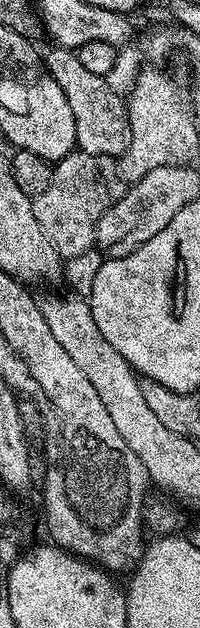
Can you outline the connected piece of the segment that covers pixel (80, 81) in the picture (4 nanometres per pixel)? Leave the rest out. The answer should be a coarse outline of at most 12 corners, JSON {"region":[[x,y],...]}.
{"region":[[52,45],[45,67],[74,113],[76,147],[119,157],[130,145],[128,104]]}

